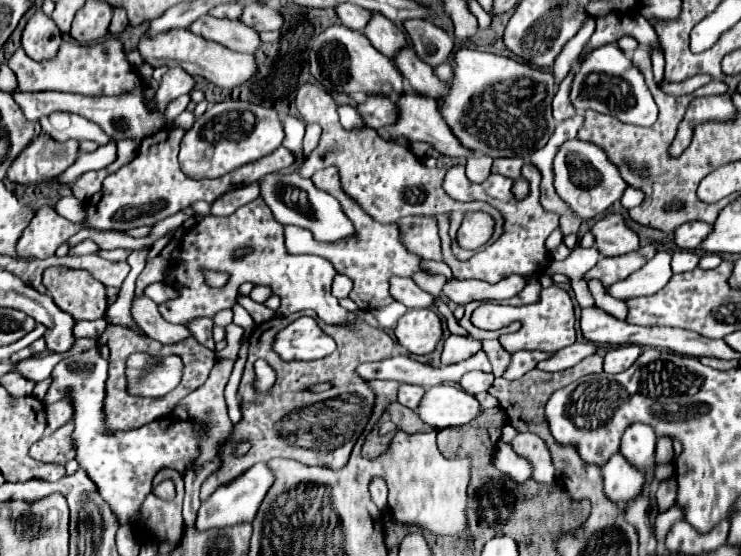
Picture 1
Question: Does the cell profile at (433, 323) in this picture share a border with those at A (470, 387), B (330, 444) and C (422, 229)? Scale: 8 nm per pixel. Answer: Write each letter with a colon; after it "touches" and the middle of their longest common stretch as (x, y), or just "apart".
A: apart
B: touches (394, 340)
C: apart

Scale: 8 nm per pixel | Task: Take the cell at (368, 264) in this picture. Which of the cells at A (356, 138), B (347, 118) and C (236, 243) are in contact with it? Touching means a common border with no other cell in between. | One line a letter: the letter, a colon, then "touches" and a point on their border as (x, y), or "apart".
A: touches (351, 197)
B: apart
C: touches (307, 253)

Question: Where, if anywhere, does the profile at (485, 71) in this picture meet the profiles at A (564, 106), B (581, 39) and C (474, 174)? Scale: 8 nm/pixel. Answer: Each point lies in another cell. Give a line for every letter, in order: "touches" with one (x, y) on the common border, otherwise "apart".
A: touches (551, 106)
B: touches (553, 78)
C: touches (485, 154)

